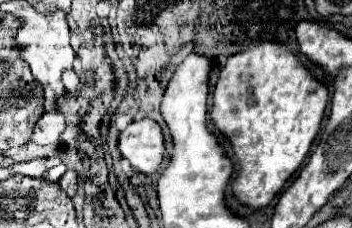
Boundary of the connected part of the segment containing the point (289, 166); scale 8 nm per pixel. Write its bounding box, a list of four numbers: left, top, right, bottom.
[210,42,328,210]

